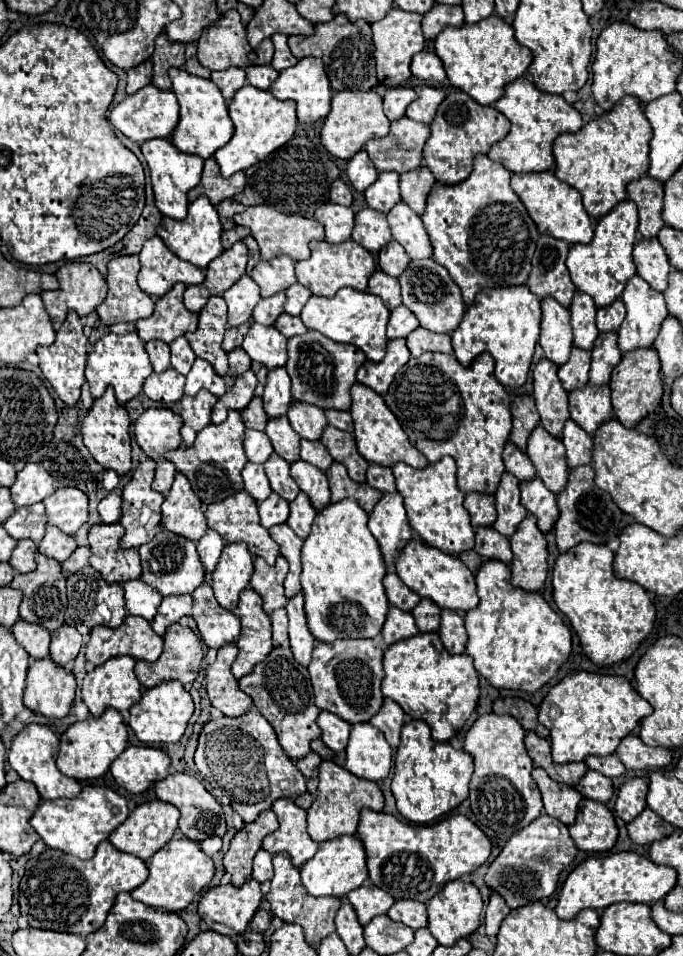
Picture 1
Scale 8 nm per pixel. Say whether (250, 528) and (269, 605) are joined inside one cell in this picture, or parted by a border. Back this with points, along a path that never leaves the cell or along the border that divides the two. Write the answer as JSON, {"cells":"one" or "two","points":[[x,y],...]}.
{"cells":"two","points":[[254,558],[262,558],[263,562],[268,563],[268,565],[274,566],[276,564],[277,558],[281,554]]}

